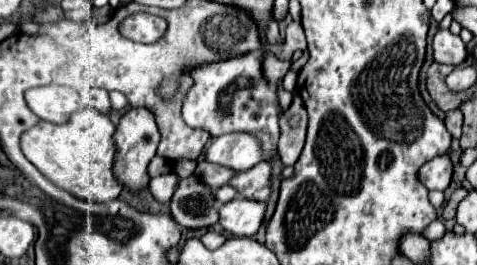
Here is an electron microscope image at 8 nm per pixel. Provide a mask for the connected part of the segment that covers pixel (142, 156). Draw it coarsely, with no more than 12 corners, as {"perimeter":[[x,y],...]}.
{"perimeter":[[129,109],[115,133],[115,177],[131,193],[149,185],[159,129]]}

